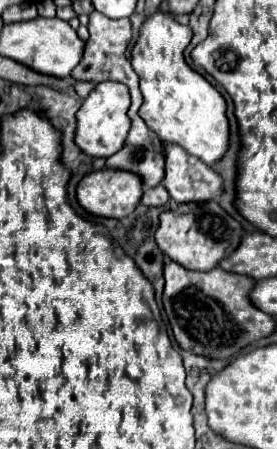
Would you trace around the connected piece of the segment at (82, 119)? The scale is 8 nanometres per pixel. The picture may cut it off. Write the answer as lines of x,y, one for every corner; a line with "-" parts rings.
101,82
95,86
95,90
87,96
83,102
81,110
77,112
77,132
75,132
75,142
79,148
93,158
107,158
115,152
119,152
127,140
129,128
131,128
131,118
127,116
131,106
131,96
129,88
121,82

